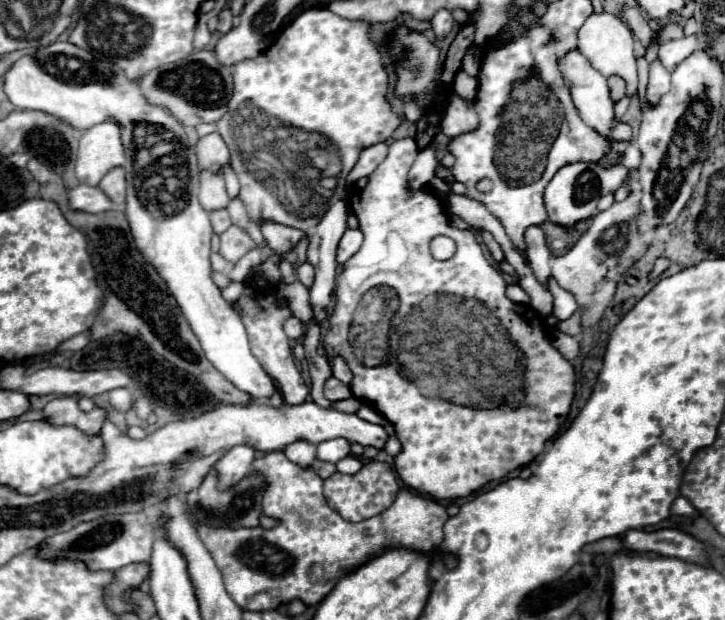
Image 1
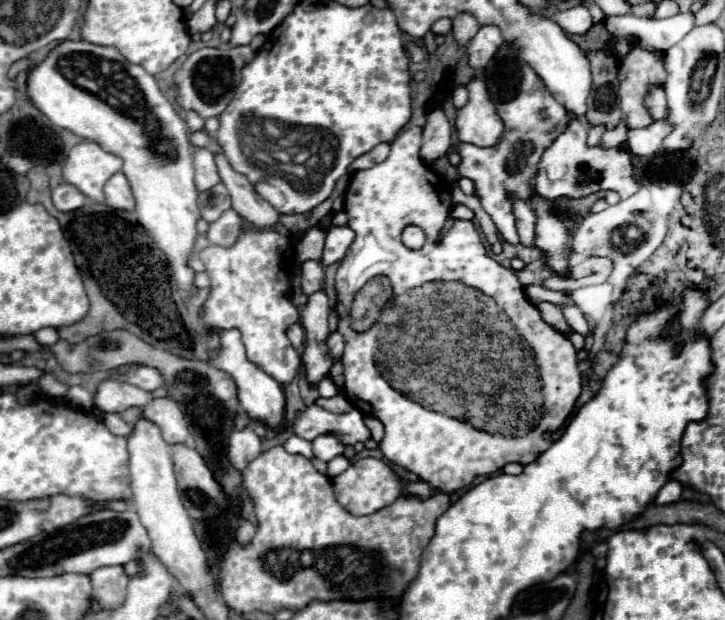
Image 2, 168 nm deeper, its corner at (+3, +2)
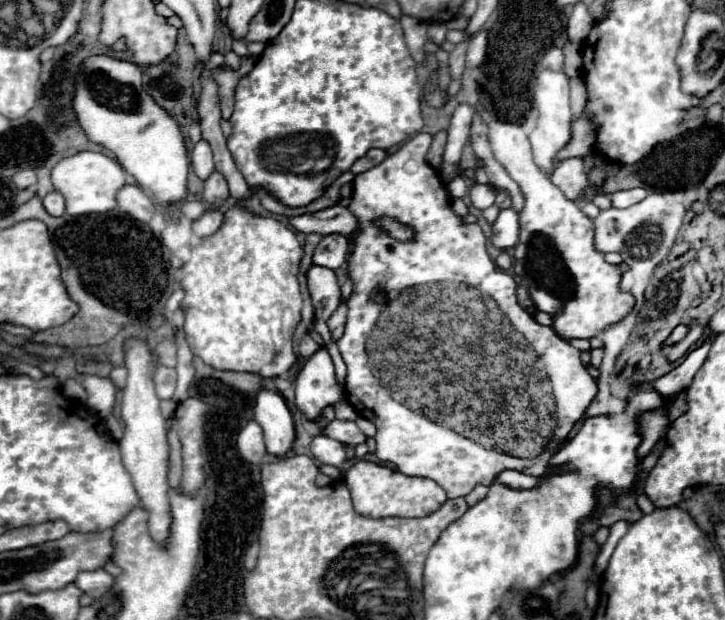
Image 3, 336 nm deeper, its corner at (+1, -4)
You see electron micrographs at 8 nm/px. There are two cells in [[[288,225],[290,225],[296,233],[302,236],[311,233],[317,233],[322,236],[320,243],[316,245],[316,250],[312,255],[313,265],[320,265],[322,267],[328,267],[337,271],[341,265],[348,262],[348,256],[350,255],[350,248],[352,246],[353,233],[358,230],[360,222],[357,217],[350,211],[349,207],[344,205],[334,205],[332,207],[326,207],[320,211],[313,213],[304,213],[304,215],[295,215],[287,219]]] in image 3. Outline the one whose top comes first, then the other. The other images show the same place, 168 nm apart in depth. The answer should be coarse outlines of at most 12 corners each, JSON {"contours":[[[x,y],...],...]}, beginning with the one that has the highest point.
{"contours":[[[340,204],[292,216],[287,223],[302,236],[337,234],[350,239],[360,225]],[[324,235],[312,263],[337,271],[348,262],[351,239]]]}

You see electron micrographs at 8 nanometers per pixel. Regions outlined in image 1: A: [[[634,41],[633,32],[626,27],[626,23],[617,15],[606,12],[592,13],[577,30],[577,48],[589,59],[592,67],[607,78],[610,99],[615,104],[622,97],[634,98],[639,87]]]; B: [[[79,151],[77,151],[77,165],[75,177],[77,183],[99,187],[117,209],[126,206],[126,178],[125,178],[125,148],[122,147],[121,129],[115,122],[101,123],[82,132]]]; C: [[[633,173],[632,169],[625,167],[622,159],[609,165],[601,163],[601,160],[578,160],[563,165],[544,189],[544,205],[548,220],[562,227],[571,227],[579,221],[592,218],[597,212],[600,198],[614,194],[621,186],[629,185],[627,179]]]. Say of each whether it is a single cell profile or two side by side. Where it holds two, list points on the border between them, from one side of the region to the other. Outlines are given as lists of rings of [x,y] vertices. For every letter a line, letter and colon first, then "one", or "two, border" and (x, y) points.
A: two, border (607, 78), (612, 74), (617, 74), (624, 81), (624, 94), (626, 96)
B: two, border (124, 171), (119, 166), (115, 166), (99, 181), (98, 186)
C: one

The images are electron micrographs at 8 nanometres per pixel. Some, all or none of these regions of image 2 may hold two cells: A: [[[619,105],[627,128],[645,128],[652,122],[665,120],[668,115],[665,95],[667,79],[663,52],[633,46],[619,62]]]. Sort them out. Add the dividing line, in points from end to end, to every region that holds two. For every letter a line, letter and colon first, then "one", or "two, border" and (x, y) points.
A: two, border (663, 87), (659, 84), (652, 84), (644, 95), (643, 104), (653, 121)

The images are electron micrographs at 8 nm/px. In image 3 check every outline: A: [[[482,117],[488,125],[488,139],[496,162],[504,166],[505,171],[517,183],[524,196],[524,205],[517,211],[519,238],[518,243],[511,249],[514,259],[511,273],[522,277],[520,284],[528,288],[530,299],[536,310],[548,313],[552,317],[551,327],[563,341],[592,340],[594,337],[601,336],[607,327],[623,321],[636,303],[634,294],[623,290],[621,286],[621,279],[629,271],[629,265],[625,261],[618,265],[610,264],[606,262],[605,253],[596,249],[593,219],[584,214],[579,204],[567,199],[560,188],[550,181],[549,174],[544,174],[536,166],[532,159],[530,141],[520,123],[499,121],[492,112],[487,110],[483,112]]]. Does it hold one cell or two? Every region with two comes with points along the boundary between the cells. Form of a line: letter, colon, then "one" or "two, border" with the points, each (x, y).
A: one

